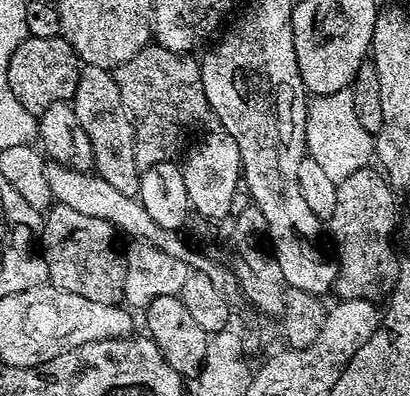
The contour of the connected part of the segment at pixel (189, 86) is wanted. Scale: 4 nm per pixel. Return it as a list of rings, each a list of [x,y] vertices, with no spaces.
[[[152,42],[138,50],[130,62],[116,67],[114,75],[136,130],[134,158],[140,169],[176,160],[189,143],[188,135],[210,116],[206,90],[202,90],[200,60],[195,55],[166,50],[161,44]]]

